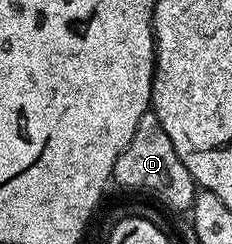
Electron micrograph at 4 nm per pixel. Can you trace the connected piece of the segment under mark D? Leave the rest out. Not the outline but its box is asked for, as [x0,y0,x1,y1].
[112,112,197,211]

